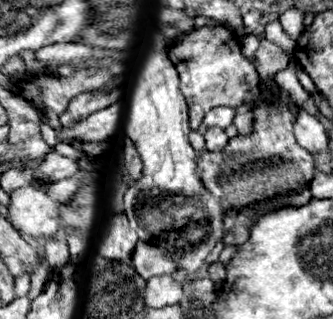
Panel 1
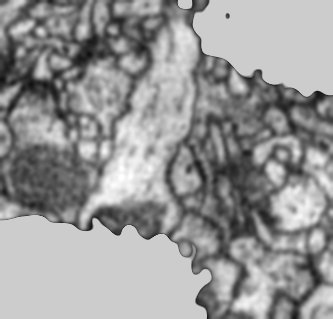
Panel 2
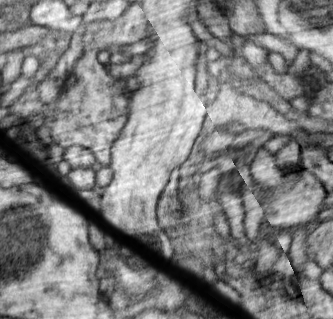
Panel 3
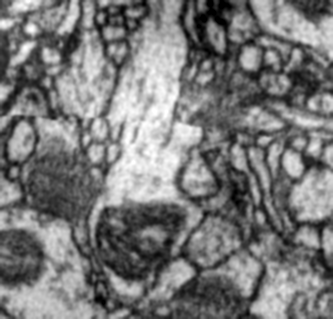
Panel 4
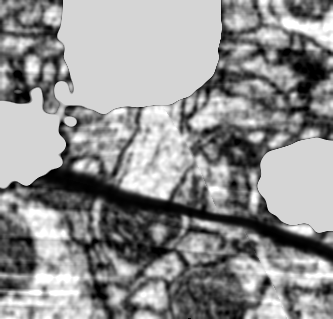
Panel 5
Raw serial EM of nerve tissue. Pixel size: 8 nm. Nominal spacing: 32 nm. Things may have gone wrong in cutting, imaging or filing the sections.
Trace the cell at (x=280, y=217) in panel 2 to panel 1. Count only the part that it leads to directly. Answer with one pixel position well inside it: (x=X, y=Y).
(x=31, y=212)

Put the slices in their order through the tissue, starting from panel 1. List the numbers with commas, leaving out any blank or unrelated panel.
1, 5, 3, 4, 2

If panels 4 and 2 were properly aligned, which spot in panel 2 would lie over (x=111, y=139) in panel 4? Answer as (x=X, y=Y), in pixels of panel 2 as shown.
(x=102, y=136)

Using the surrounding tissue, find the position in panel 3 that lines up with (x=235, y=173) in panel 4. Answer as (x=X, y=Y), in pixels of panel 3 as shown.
(x=199, y=204)

